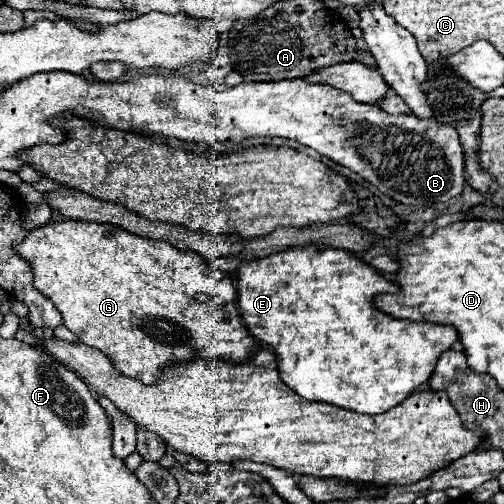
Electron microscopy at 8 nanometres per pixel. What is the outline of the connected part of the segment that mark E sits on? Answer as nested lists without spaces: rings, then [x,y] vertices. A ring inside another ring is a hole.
[[[288,248],[284,252],[278,254],[270,254],[264,258],[256,258],[250,262],[242,262],[240,268],[236,270],[236,290],[238,290],[238,310],[240,316],[246,324],[246,330],[250,332],[250,336],[254,336],[258,342],[268,344],[274,348],[276,356],[278,356],[278,370],[280,370],[280,378],[302,398],[306,400],[318,400],[318,402],[330,402],[334,406],[340,408],[348,408],[354,412],[362,412],[362,414],[382,414],[388,408],[394,408],[396,404],[400,404],[408,394],[412,394],[416,388],[420,388],[422,384],[428,382],[430,374],[434,372],[436,360],[438,356],[452,348],[452,344],[458,340],[458,334],[452,326],[436,326],[430,322],[412,322],[412,320],[402,320],[402,318],[392,318],[390,314],[384,314],[382,310],[376,308],[374,300],[380,294],[396,294],[398,286],[390,280],[386,280],[376,268],[372,268],[370,264],[366,264],[362,258],[354,256],[352,252],[338,252],[338,248]]]

